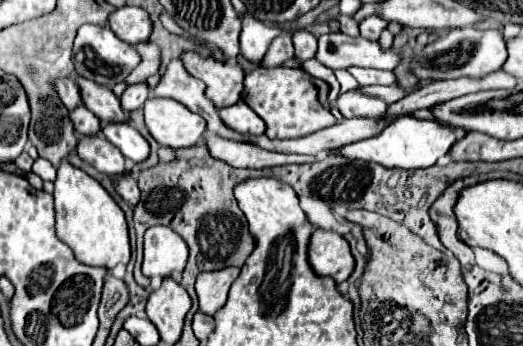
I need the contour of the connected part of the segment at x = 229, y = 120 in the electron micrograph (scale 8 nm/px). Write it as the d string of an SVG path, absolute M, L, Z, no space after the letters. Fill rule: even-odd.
M237 101L231 107L219 109L219 117L229 129L235 129L241 135L263 135L265 133L263 119L259 119L257 113L249 109L245 101Z

